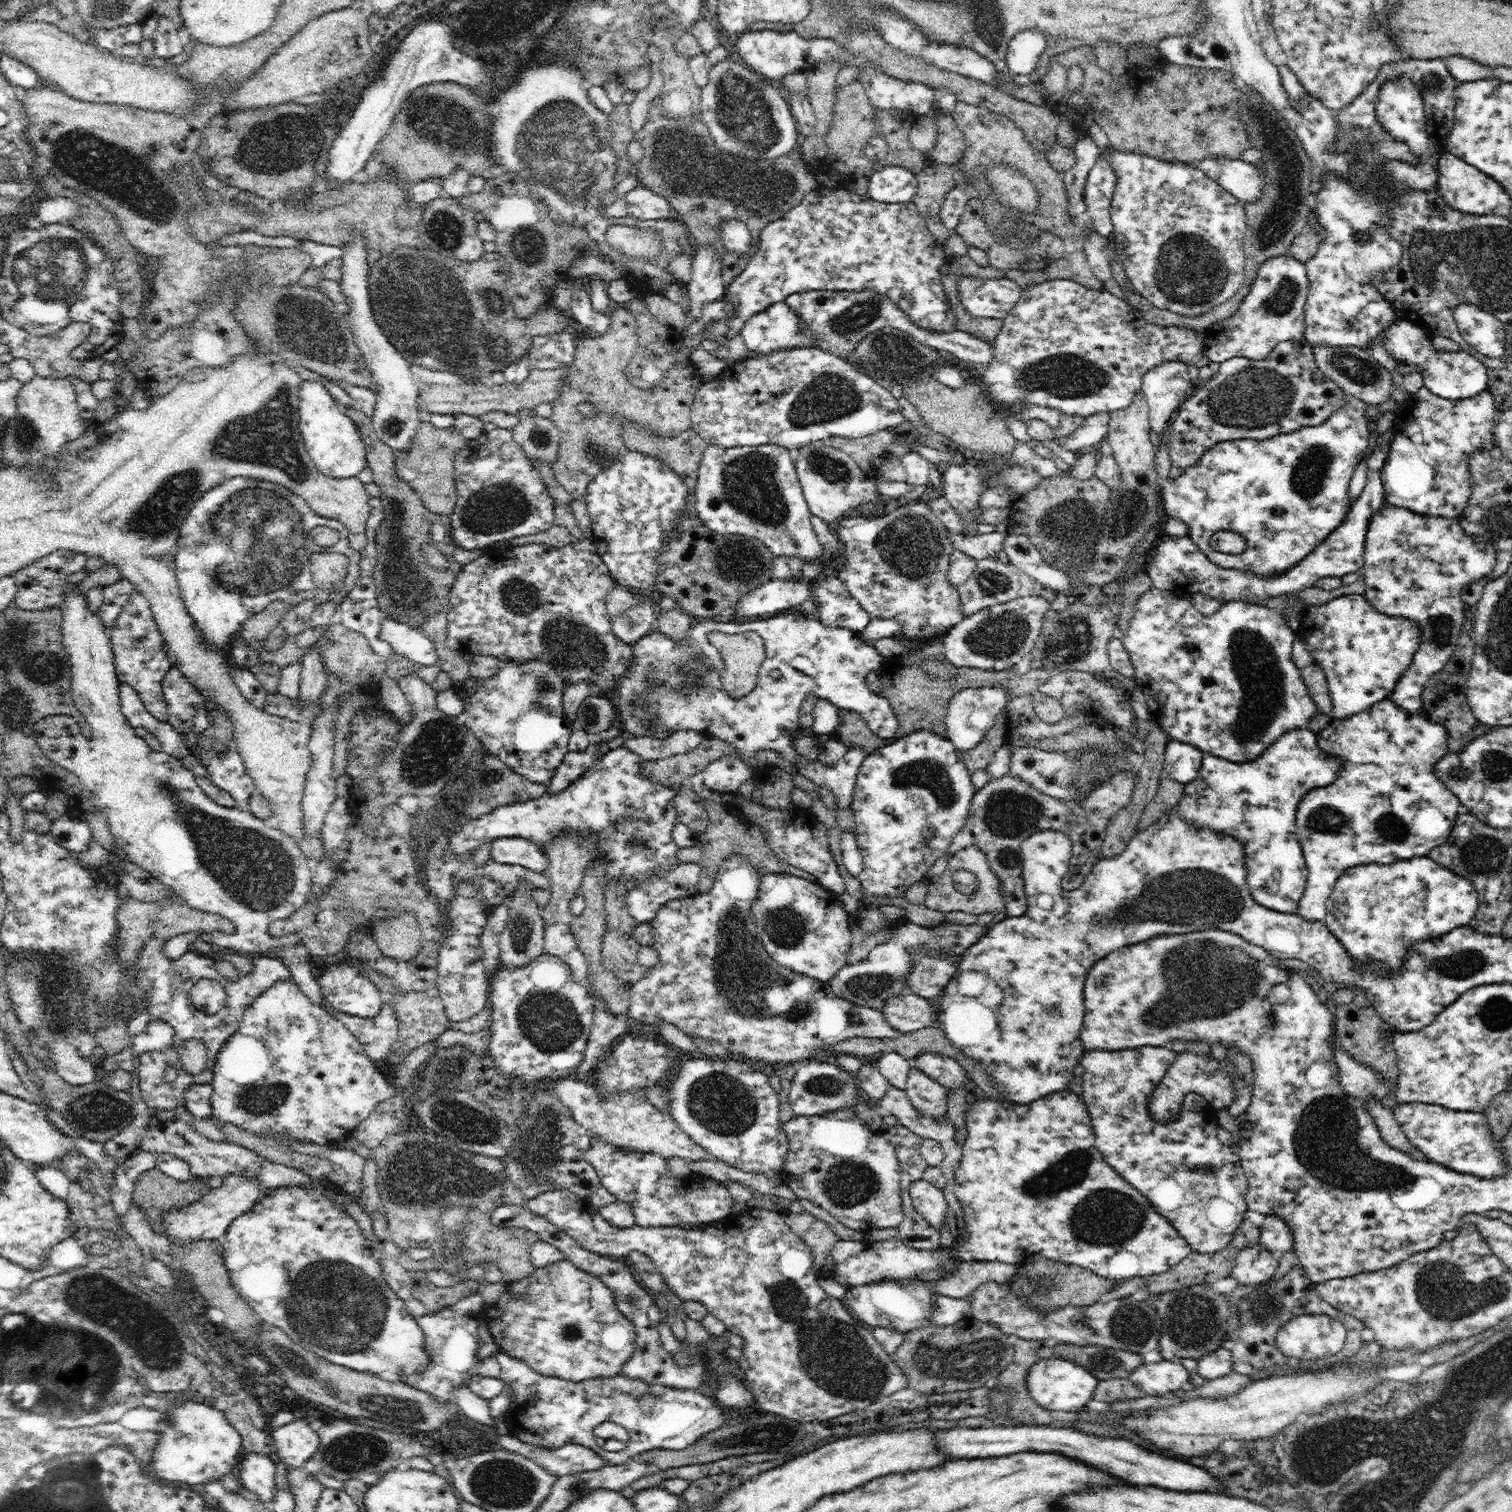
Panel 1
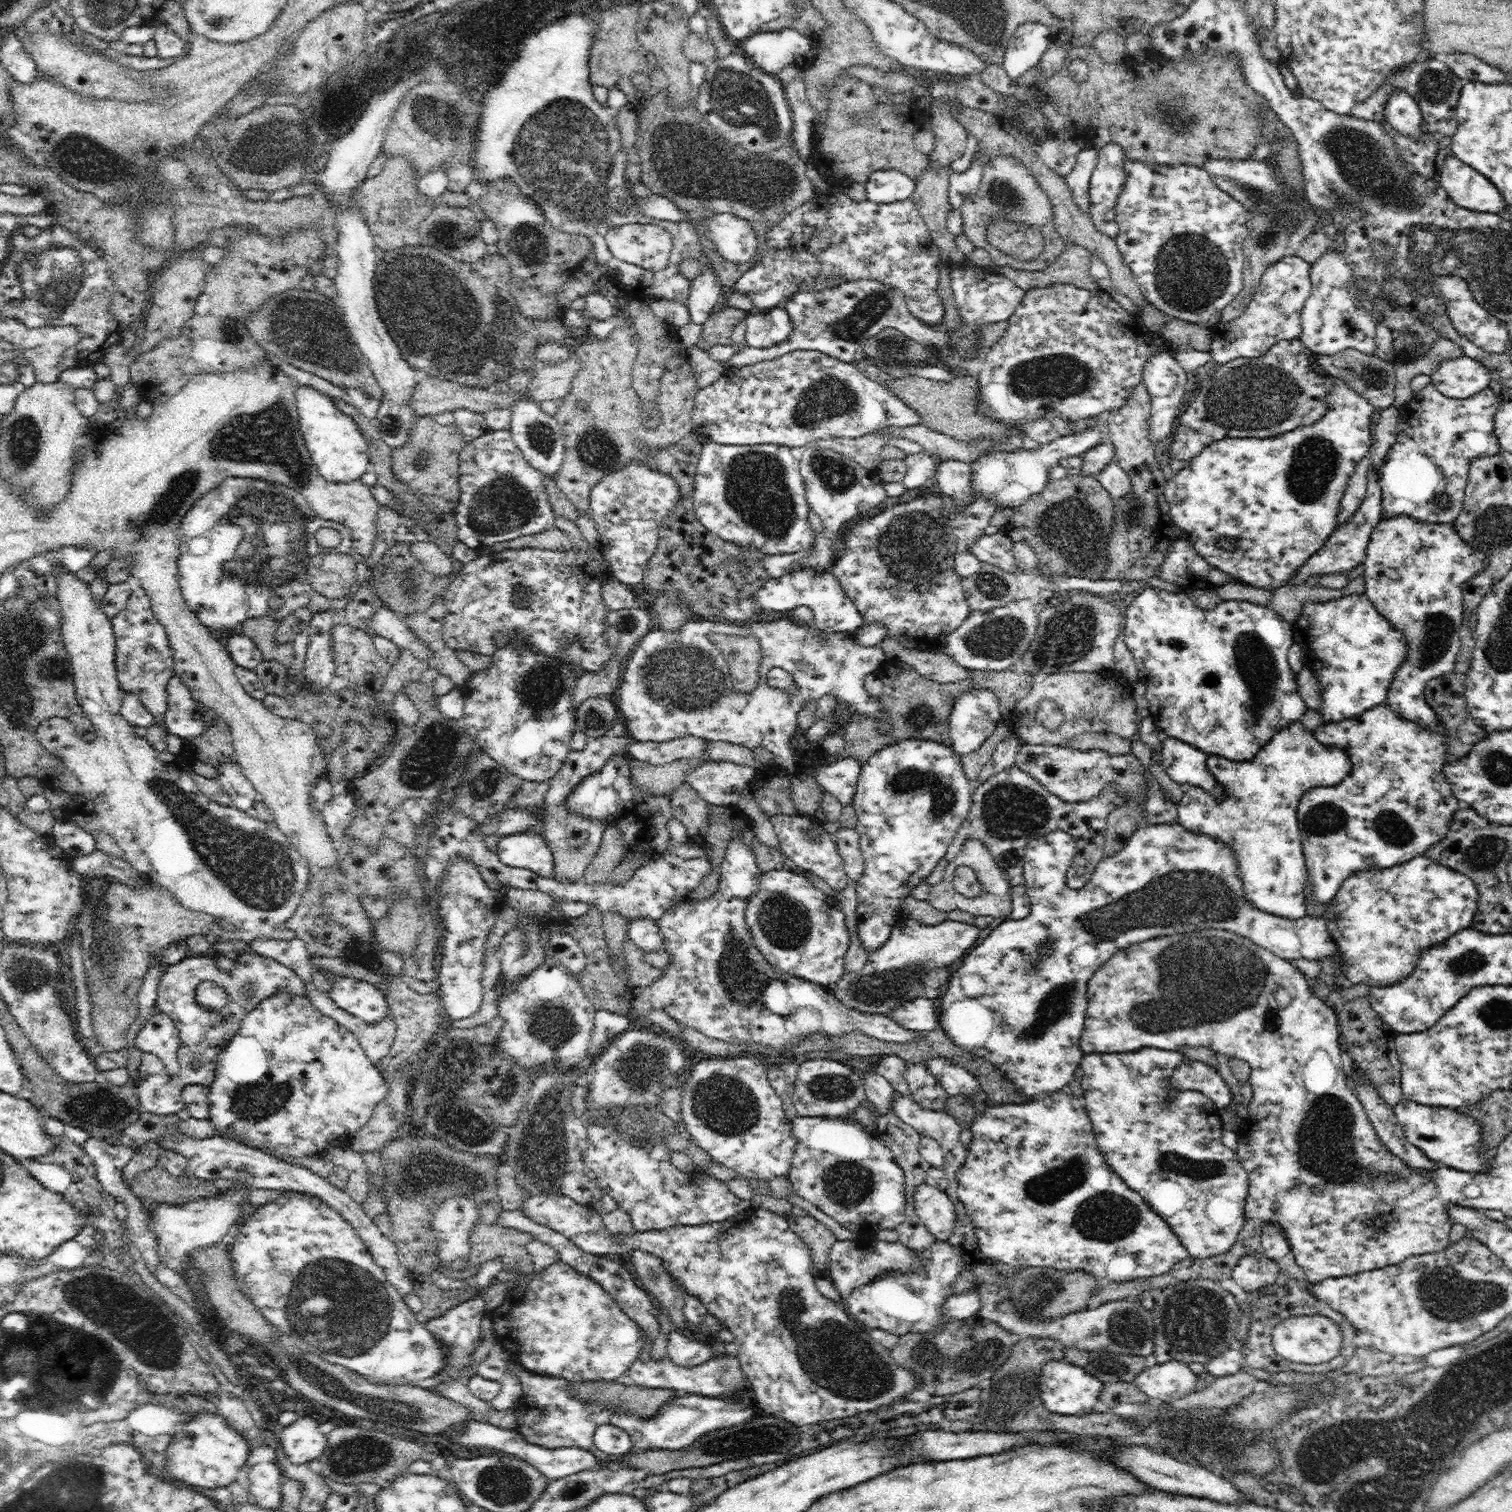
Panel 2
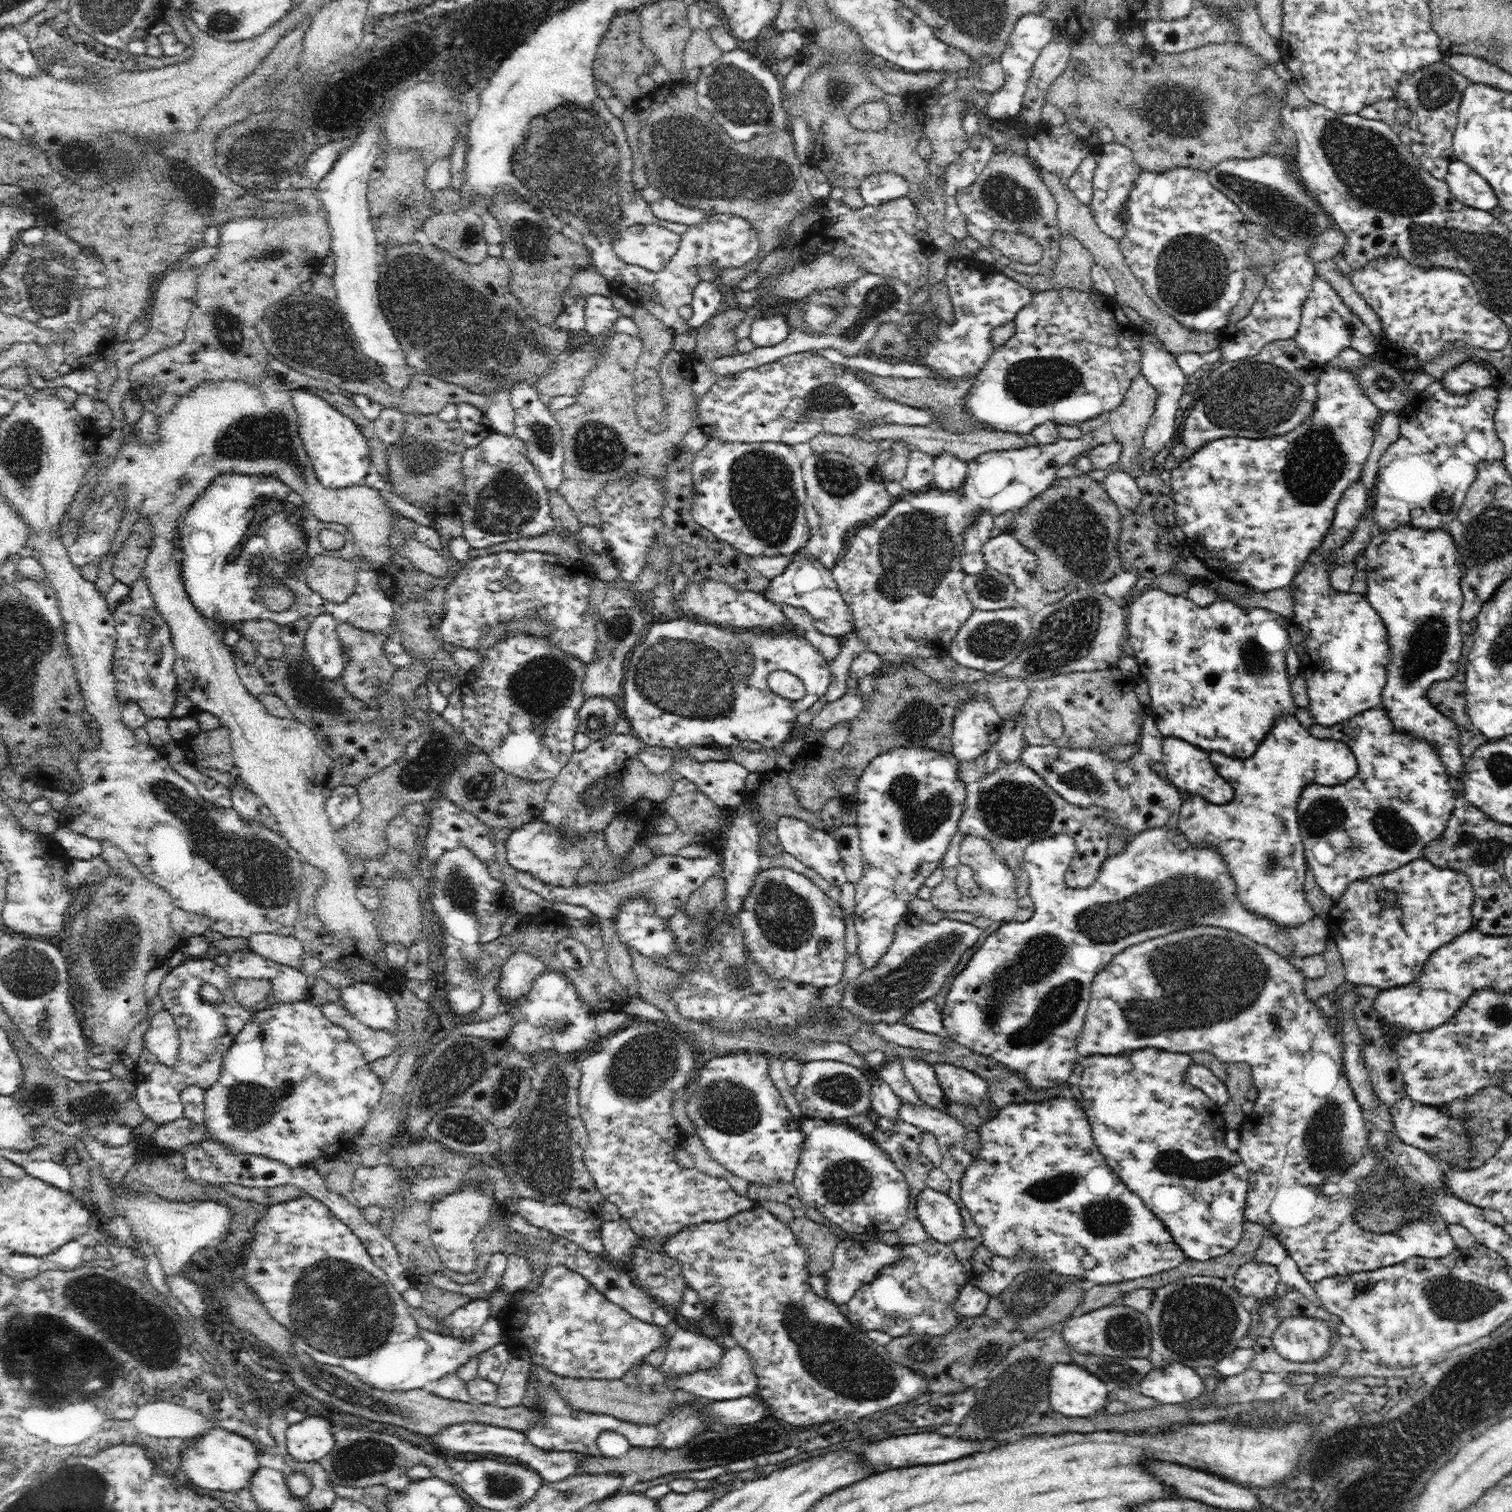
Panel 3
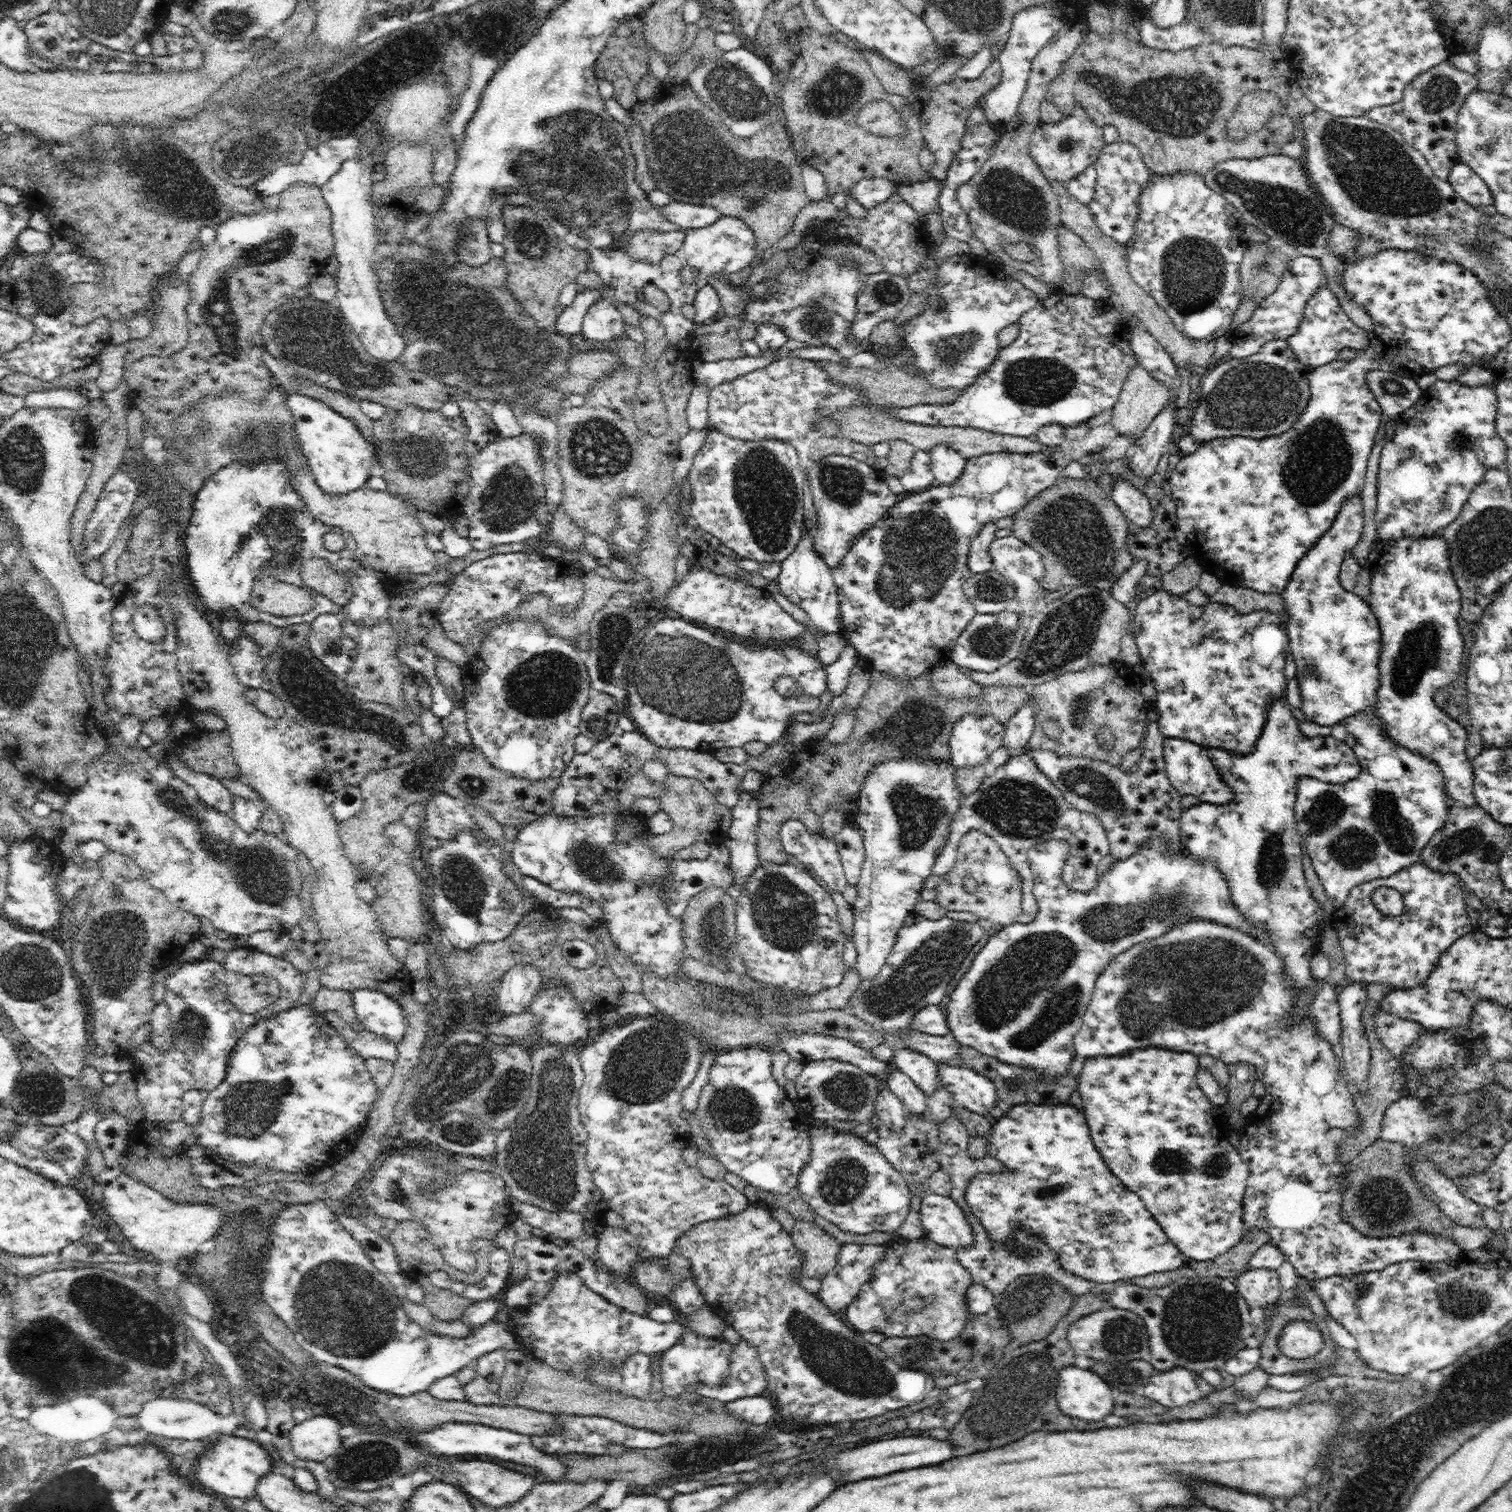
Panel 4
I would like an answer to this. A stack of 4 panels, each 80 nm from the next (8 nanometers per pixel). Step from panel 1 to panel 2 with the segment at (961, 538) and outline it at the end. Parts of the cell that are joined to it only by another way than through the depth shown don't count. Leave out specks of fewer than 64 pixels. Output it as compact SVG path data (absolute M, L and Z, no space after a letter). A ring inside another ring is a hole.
M999 531L993 535L980 536L970 544L972 553L982 564L990 564L1002 571L1016 573L1018 560L1015 560L1012 553L1013 540L1009 535Z

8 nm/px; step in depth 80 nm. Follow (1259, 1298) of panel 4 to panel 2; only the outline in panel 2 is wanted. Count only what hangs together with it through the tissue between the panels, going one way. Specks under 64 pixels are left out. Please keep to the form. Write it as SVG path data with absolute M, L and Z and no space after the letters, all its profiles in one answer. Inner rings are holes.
M1262 1252L1246 1254L1238 1260L1231 1277L1245 1290L1257 1293L1266 1287L1273 1289L1276 1277L1280 1273L1277 1261L1268 1258Z

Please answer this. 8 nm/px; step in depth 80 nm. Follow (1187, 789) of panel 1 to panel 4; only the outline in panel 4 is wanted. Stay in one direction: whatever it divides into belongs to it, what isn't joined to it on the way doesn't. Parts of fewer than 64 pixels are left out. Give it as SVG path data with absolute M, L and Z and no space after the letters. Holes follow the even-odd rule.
M1274 700L1267 706L1267 719L1264 730L1253 751L1241 755L1234 751L1221 748L1209 750L1212 764L1222 777L1222 780L1234 791L1234 796L1228 804L1199 803L1184 809L1180 816L1181 842L1186 853L1194 860L1207 860L1213 862L1216 868L1225 876L1228 883L1232 903L1240 910L1246 920L1252 925L1264 928L1268 933L1270 942L1280 955L1286 969L1291 986L1299 994L1302 988L1313 990L1311 1005L1307 1014L1315 1024L1315 1033L1332 1045L1332 1050L1340 1060L1343 1052L1341 1046L1342 1027L1339 1002L1334 987L1324 981L1317 980L1311 972L1310 958L1319 951L1321 935L1326 926L1324 923L1324 910L1312 897L1310 888L1306 885L1306 874L1302 869L1302 847L1300 847L1301 834L1297 829L1295 817L1295 802L1297 799L1296 783L1302 778L1312 778L1325 783L1344 784L1356 778L1361 771L1359 759L1353 748L1345 742L1334 737L1315 736L1306 738L1302 736L1299 721L1292 713L1293 706L1287 700Z

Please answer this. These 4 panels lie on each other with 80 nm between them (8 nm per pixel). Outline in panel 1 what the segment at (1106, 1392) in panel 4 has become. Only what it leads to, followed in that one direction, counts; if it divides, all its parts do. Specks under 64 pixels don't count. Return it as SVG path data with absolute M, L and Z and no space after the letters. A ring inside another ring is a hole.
M1062 1357L1038 1360L1026 1374L1030 1396L1044 1408L1050 1410L1066 1410L1066 1412L1080 1412L1090 1400L1096 1390L1098 1379L1082 1365Z

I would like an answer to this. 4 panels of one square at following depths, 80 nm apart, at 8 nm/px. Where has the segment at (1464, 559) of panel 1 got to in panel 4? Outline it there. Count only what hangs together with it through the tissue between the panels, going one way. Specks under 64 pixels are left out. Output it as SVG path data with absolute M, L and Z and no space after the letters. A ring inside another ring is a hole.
M1440 534L1435 536L1404 536L1400 540L1381 540L1374 542L1364 566L1370 570L1372 584L1370 594L1364 597L1379 622L1382 650L1379 660L1380 686L1378 702L1370 711L1377 716L1379 723L1387 732L1391 742L1399 744L1424 758L1430 759L1442 771L1447 795L1464 806L1474 806L1472 796L1474 775L1472 763L1466 755L1466 730L1446 716L1435 704L1436 690L1450 684L1460 674L1462 660L1461 627L1457 621L1461 612L1461 592L1450 567L1448 545Z

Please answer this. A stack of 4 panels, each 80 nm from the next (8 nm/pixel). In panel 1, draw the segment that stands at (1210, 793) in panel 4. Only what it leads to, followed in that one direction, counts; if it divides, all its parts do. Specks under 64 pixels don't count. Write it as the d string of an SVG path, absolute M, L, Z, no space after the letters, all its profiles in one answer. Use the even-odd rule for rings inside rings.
M1170 739L1165 750L1164 774L1187 784L1200 776L1203 752L1188 743Z

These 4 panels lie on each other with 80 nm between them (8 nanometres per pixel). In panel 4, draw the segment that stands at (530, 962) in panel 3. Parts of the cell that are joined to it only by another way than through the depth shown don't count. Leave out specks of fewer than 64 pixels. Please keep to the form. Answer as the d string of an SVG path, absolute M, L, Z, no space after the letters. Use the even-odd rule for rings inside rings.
M514 964L513 968L510 968L508 972L504 974L501 984L496 990L495 999L497 1001L497 1007L502 1010L503 1016L510 1016L510 1014L522 1014L522 1012L528 1012L532 998L540 990L542 984L542 973L532 967L531 964Z

